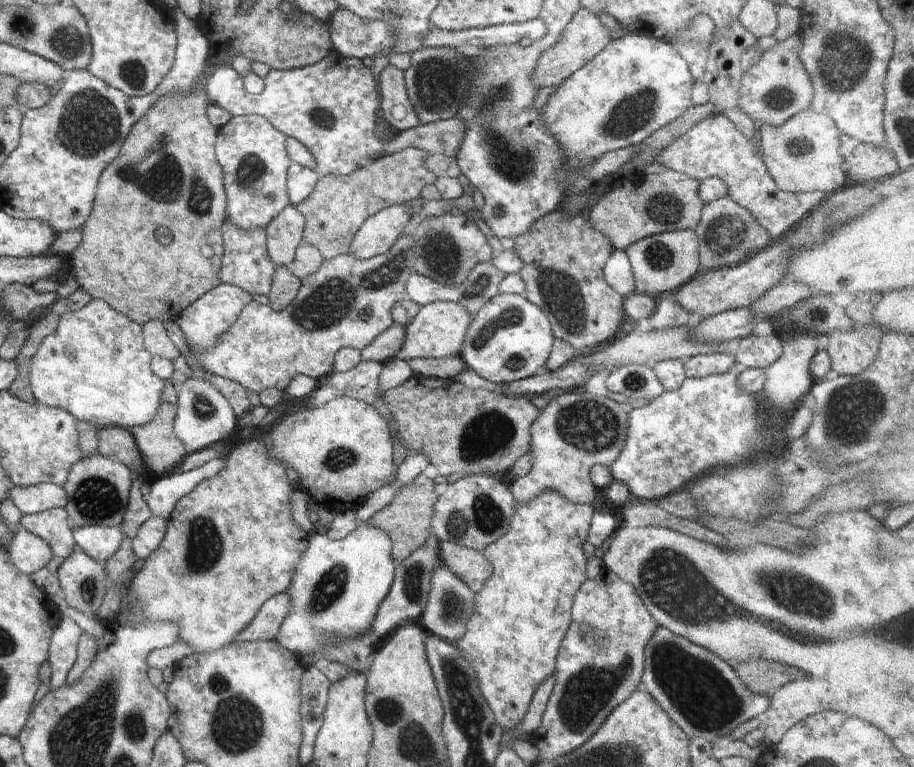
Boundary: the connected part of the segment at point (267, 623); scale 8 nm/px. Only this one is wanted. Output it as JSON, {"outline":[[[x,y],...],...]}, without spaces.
{"outline":[[[282,592],[272,596],[260,608],[256,618],[246,626],[238,636],[236,642],[253,642],[256,640],[273,640],[278,634],[282,620],[288,616],[290,610],[290,598]]]}

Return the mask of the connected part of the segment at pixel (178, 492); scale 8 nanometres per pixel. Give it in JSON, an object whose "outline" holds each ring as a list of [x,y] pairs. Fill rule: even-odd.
{"outline":[[[224,458],[213,459],[189,472],[174,472],[166,477],[150,479],[150,493],[144,499],[151,514],[168,520],[184,496],[190,494],[200,482],[216,477],[227,464]]]}

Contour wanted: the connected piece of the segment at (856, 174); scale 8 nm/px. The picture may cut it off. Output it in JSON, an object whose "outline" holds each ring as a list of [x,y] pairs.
{"outline":[[[855,142],[852,153],[844,162],[846,174],[858,183],[866,180],[878,180],[882,176],[894,174],[898,164],[894,154],[888,148],[880,150],[878,146]]]}

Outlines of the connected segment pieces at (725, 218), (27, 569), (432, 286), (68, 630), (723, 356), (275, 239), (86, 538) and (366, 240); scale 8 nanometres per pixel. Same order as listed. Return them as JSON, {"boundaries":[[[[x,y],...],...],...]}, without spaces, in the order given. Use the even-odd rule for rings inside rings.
{"boundaries":[[[[728,195],[705,203],[700,224],[693,231],[699,240],[699,266],[704,272],[743,263],[756,252],[766,249],[775,242],[753,214],[734,202]]],[[[18,530],[8,550],[9,559],[19,572],[30,576],[43,570],[53,558],[50,546],[26,530]]],[[[414,273],[405,286],[408,300],[419,305],[440,301],[464,302],[463,288],[460,285],[445,285],[434,282],[431,278]]],[[[61,616],[52,634],[47,661],[51,666],[50,688],[62,686],[66,676],[76,662],[78,642],[83,634],[82,628],[68,616]]],[[[726,353],[696,355],[683,363],[685,376],[688,379],[704,378],[713,374],[724,374],[734,369],[734,358]]],[[[292,204],[268,224],[267,252],[275,266],[288,267],[294,261],[295,251],[304,242],[304,230],[304,216]]],[[[86,526],[73,528],[73,538],[88,557],[104,564],[120,549],[124,534],[118,527]]],[[[404,204],[386,208],[368,218],[354,236],[349,255],[364,261],[389,252],[408,226],[409,216]]]]}

